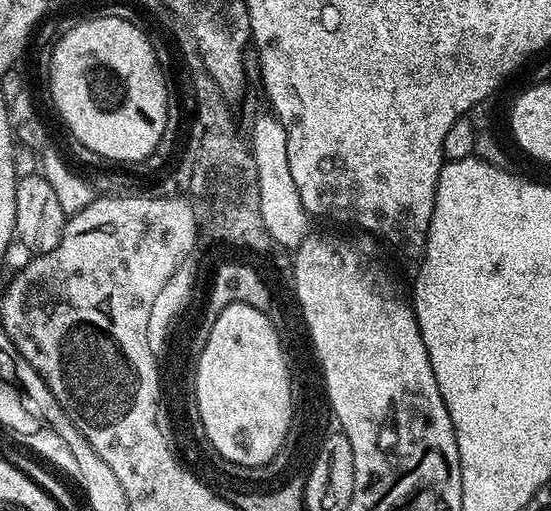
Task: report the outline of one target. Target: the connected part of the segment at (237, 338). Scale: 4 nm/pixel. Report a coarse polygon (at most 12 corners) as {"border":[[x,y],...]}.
{"border":[[231,304],[196,368],[227,462],[272,463],[293,421],[267,314]]}

